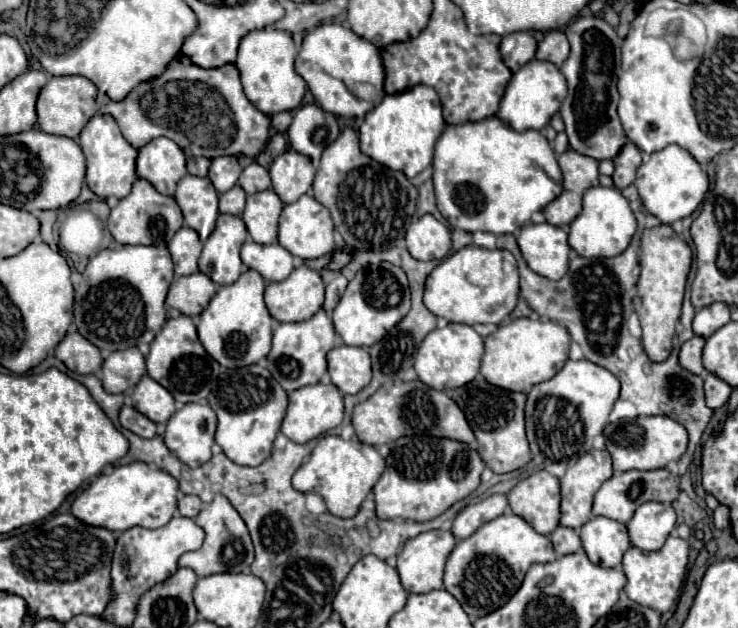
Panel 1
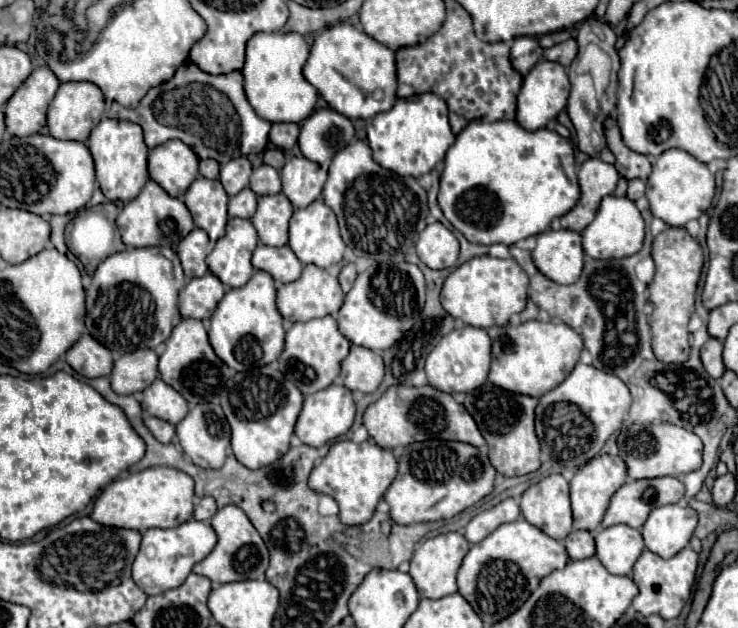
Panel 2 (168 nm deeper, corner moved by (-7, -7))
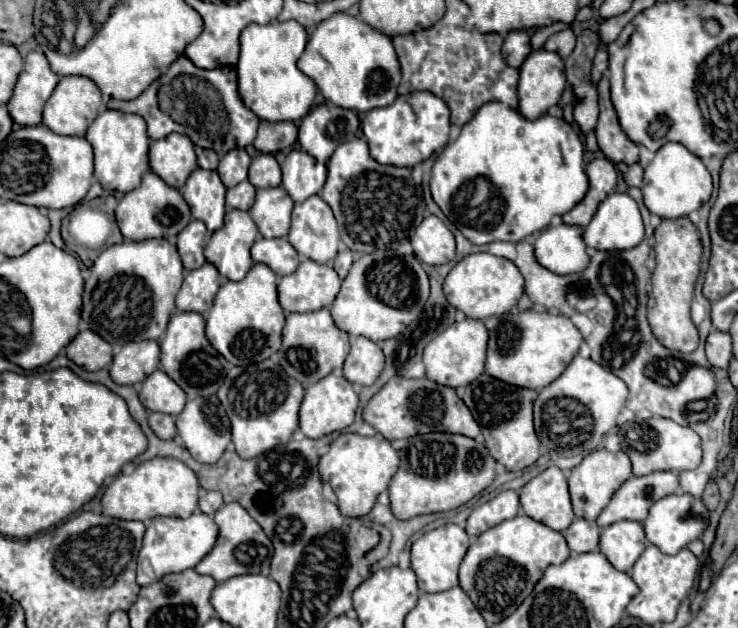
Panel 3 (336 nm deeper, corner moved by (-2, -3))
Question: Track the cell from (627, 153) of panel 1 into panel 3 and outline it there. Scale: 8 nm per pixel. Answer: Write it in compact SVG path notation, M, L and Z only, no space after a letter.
M603 77L597 83L597 91L599 91L599 121L595 127L595 135L601 151L613 163L627 163L627 165L639 163L639 147L621 131L619 119L611 105L607 77Z

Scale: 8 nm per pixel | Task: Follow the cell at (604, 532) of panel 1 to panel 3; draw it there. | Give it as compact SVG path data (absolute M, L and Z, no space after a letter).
M617 521L601 529L601 553L619 571L627 573L643 553L645 545L647 539L643 533L643 525L637 521Z

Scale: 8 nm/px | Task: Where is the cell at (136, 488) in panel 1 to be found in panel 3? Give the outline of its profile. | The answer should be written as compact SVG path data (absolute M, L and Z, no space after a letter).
M155 457L135 467L131 475L117 475L113 483L107 485L101 497L101 507L103 515L113 519L135 519L135 521L145 521L153 517L185 519L195 511L197 499L199 499L199 483L195 473L177 459Z

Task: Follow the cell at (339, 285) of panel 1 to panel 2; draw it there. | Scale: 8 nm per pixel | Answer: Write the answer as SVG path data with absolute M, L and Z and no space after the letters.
M348 263L348 265L342 267L342 271L338 275L338 281L340 281L344 293L348 293L352 289L352 285L356 281L356 267L354 267L354 263Z

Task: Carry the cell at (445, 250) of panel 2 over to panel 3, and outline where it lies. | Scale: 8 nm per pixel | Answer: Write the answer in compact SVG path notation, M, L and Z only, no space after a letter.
M435 215L423 219L411 237L415 257L427 265L443 265L455 259L455 237Z

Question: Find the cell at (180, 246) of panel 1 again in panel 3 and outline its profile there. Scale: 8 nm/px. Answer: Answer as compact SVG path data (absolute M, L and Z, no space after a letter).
M195 219L177 235L177 249L185 271L199 269L205 263L205 255L203 255L205 235L207 235L205 225Z

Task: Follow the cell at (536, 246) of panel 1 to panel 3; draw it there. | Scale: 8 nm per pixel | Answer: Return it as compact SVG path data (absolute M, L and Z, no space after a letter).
M557 225L543 229L535 243L535 257L539 265L545 265L551 273L571 275L579 273L589 265L589 255L581 237L581 227Z

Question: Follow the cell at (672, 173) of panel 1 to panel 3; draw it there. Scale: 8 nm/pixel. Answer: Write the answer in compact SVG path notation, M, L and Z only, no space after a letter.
M665 143L655 153L655 159L645 167L641 191L643 191L645 207L653 215L659 215L661 219L679 219L699 209L703 203L707 203L713 185L707 167L697 155L689 153L681 143Z

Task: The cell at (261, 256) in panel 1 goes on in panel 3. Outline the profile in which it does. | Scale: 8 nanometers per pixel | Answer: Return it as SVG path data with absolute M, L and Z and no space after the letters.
M259 237L251 247L251 257L255 263L265 263L279 277L293 273L301 261L299 253L285 237L283 239Z

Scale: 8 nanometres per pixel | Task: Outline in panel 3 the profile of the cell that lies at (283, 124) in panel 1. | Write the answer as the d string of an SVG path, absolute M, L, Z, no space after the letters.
M261 121L255 147L261 153L277 153L289 149L297 139L297 127L291 121L281 121L281 123L271 123L271 121Z

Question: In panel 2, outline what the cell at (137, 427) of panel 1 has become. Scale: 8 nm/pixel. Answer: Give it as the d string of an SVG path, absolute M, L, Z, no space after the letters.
M144 417L144 423L160 443L170 443L176 435L176 427L168 421L162 421L162 419L156 419L156 417Z

